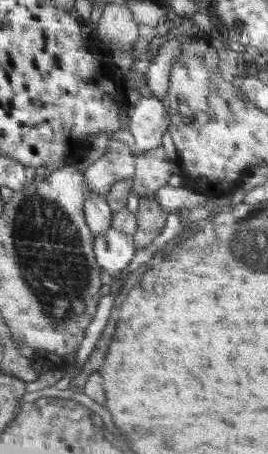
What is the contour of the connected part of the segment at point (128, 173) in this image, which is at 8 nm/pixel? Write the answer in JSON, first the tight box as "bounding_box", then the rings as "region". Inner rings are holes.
{"bounding_box":[85,140,135,195],"region":[[[108,140],[107,149],[85,175],[85,190],[107,195],[118,181],[133,177],[135,157],[131,149],[121,141]]]}

